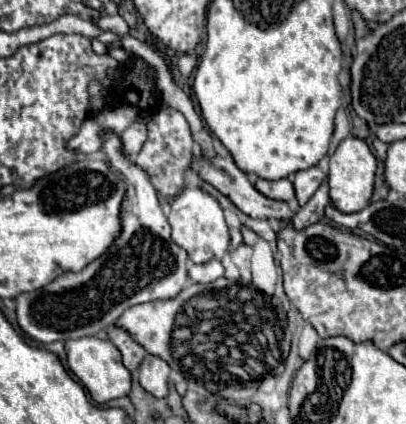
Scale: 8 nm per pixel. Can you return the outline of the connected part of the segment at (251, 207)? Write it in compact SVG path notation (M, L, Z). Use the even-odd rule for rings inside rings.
M215 157L211 161L201 161L201 177L253 219L289 221L295 215L285 201L275 201L261 195L253 187L253 183L249 183L247 175L233 163L231 157Z

